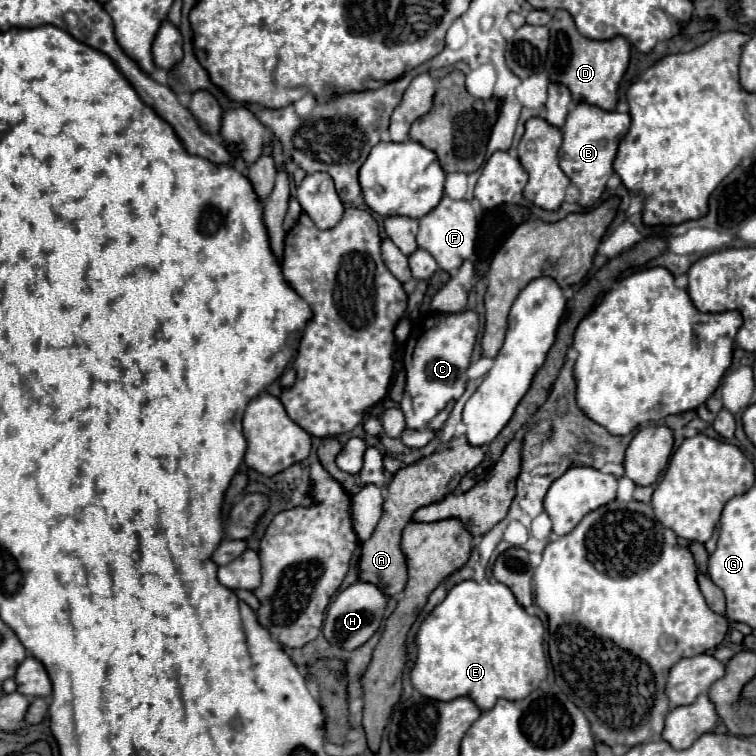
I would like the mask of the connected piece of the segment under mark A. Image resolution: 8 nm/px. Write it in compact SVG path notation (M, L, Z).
M465 436L451 438L441 450L433 452L431 456L425 456L405 468L401 468L387 490L387 498L383 502L383 516L369 540L361 544L361 562L359 562L359 580L367 580L383 588L389 596L397 596L403 592L407 584L407 558L401 550L401 534L407 522L413 518L415 510L423 504L431 504L435 500L441 500L447 496L447 492L453 492L459 484L459 480L473 470L481 460L485 458L483 446L471 446Z

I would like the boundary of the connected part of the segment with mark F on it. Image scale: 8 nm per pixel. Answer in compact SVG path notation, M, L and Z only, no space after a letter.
M447 196L441 198L441 202L419 220L419 234L417 244L419 248L431 252L435 256L437 264L445 272L453 272L463 264L463 260L471 258L475 250L475 236L477 236L477 216L471 208L471 202L467 200L451 200Z

